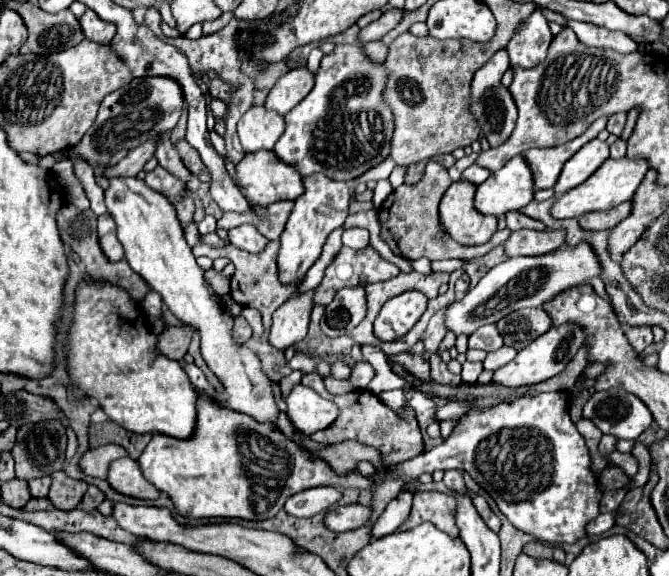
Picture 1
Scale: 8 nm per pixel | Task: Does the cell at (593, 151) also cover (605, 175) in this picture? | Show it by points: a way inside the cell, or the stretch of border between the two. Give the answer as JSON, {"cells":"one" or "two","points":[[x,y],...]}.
{"cells":"two","points":[[557,197],[566,194],[572,188],[585,182],[610,157]]}

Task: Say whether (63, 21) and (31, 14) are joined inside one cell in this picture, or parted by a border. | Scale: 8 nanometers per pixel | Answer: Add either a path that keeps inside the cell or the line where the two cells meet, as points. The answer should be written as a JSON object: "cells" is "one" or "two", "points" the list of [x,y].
{"cells":"one","points":[[47,20]]}

